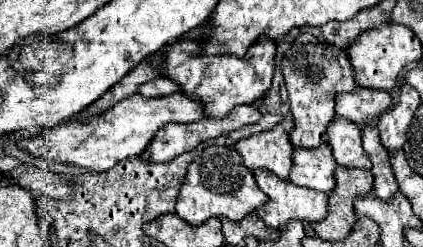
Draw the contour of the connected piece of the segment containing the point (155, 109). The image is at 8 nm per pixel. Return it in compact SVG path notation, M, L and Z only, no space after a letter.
M175 92L161 98L145 98L141 94L135 94L113 108L109 108L105 114L95 116L91 120L67 120L51 130L45 130L39 136L33 136L29 140L19 142L19 148L31 152L33 156L45 160L45 162L59 162L59 164L73 164L87 170L109 170L117 162L141 156L147 146L151 144L155 132L163 128L169 122L189 124L205 118L205 108L201 100L193 100L191 96L183 92Z

